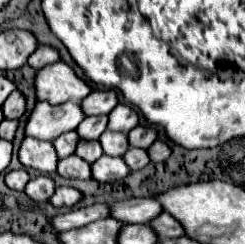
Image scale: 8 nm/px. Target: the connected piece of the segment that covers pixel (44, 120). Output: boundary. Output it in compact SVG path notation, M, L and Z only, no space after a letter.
M37 101L25 123L25 135L41 141L53 141L61 133L77 129L83 117L85 115L81 113L81 107L77 103L51 105L45 101Z

